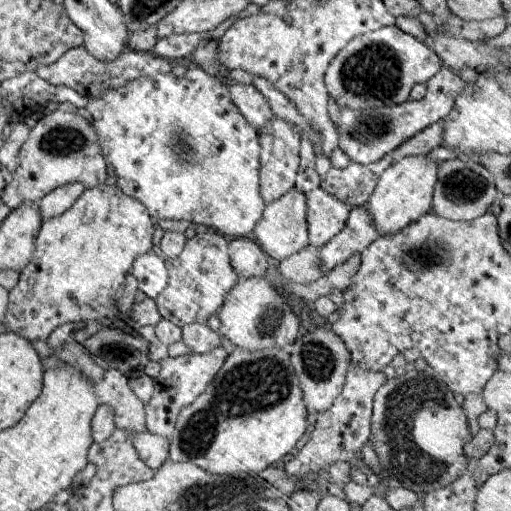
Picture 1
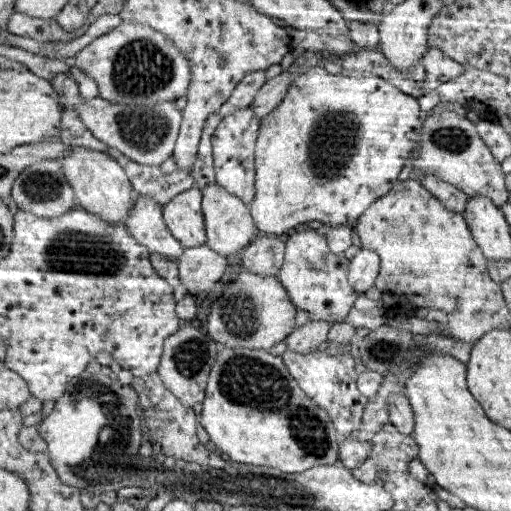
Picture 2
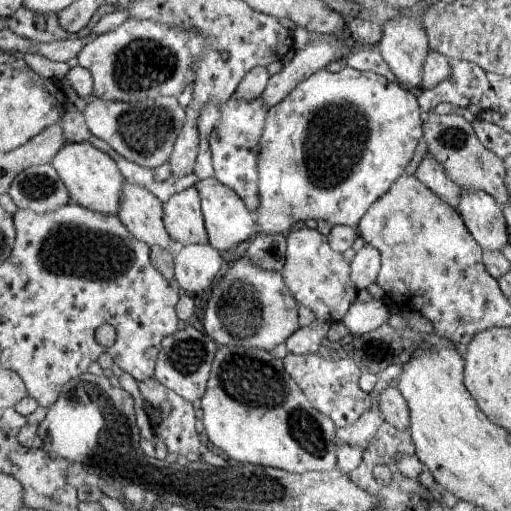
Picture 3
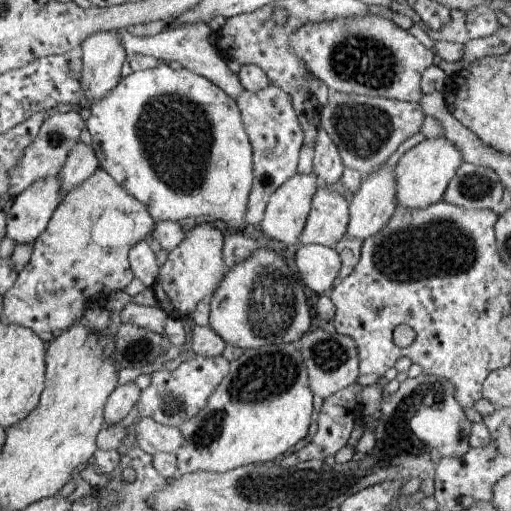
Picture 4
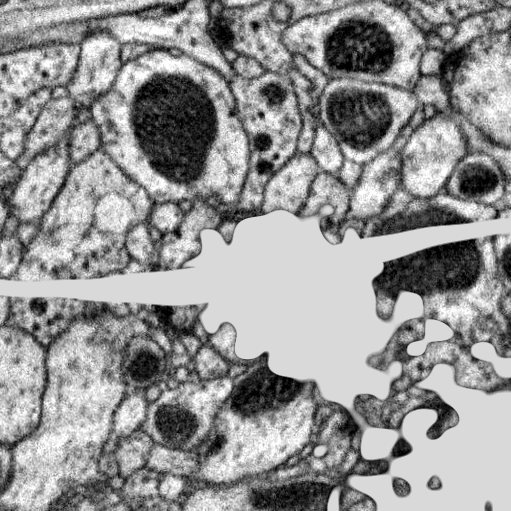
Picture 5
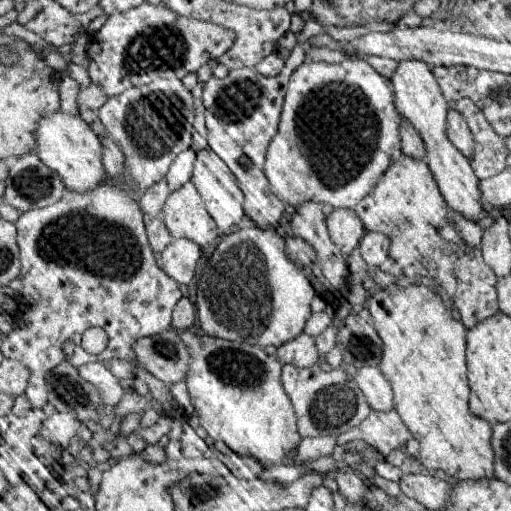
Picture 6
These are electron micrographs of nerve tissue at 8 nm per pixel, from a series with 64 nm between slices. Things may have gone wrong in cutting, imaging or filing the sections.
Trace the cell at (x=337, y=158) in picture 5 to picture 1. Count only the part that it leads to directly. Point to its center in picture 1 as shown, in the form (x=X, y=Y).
(x=291, y=54)

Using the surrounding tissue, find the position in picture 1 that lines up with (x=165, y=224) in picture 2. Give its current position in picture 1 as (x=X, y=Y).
(x=345, y=224)

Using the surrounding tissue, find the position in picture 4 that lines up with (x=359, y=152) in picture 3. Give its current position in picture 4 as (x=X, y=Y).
(x=151, y=152)

